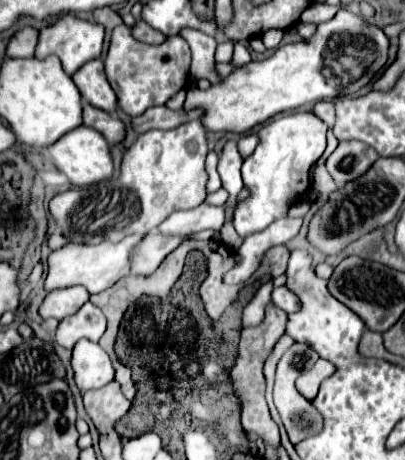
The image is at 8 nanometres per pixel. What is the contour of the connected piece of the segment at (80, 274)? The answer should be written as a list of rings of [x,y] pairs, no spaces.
[[[127,236],[121,242],[101,242],[101,244],[65,244],[55,250],[47,258],[47,276],[45,276],[45,292],[69,288],[69,286],[85,286],[89,294],[97,294],[113,286],[119,278],[129,274],[129,252],[139,242],[139,236]]]

